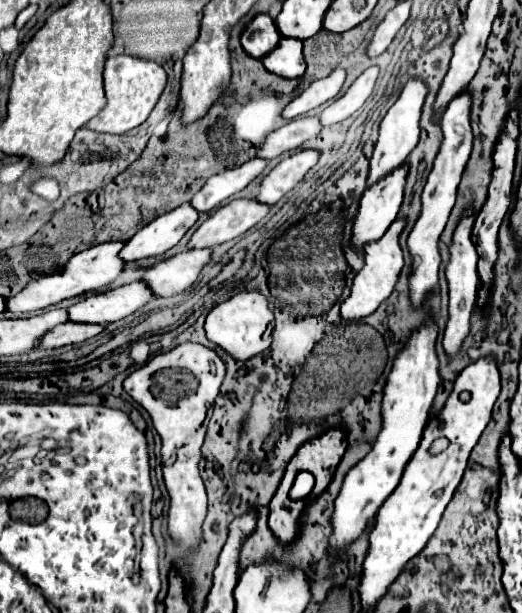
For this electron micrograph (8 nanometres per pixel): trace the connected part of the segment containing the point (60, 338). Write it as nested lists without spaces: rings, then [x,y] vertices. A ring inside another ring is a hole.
[[[65,322],[57,328],[53,328],[49,334],[45,334],[45,340],[41,340],[39,348],[59,348],[69,344],[81,344],[105,330],[103,324],[83,324],[83,322]]]

